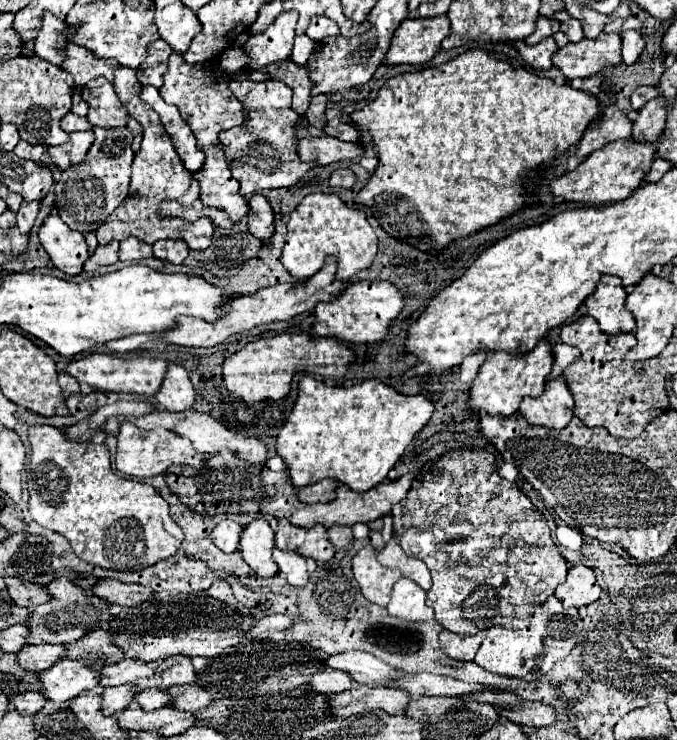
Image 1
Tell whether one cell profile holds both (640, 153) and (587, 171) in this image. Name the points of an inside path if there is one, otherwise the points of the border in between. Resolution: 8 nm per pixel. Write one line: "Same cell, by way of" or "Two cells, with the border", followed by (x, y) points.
Same cell, by way of (599, 169), (587, 170)

